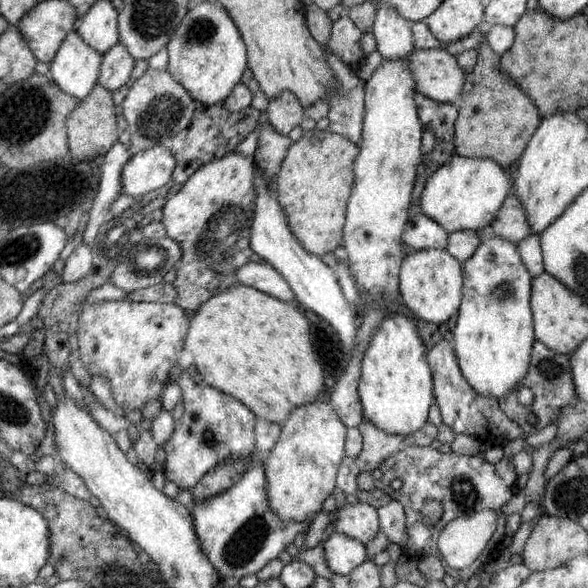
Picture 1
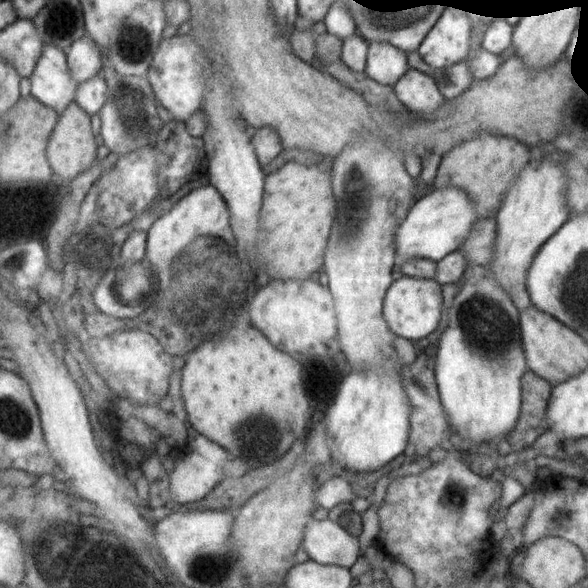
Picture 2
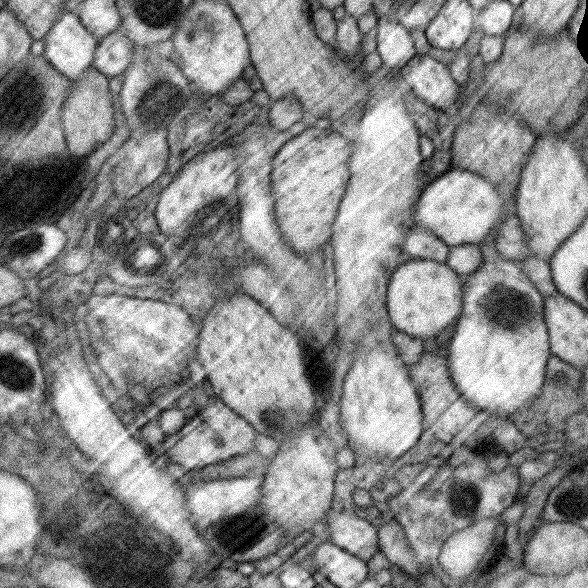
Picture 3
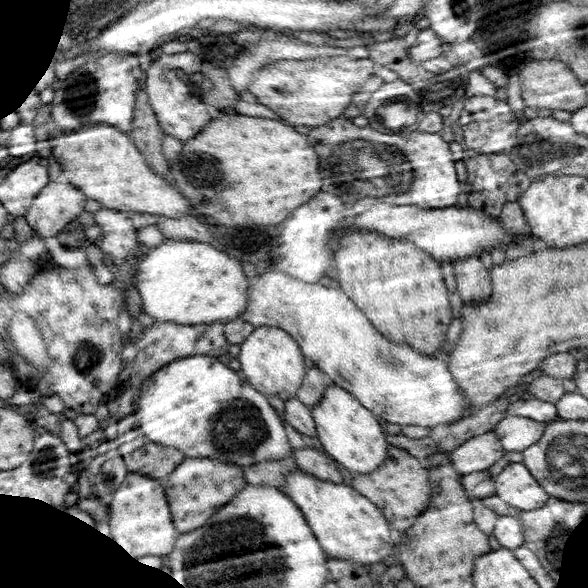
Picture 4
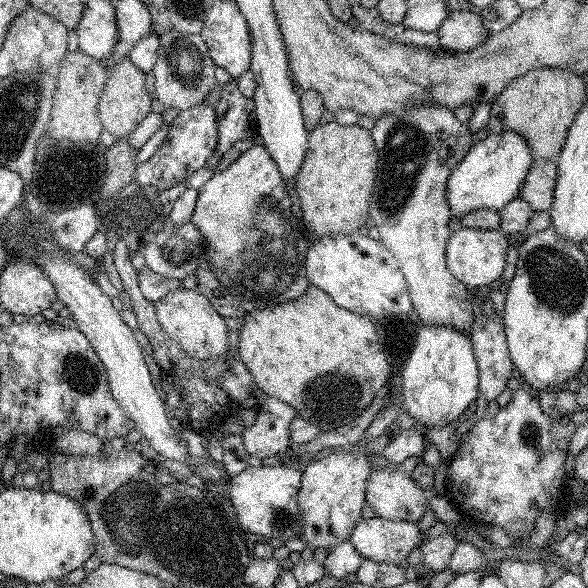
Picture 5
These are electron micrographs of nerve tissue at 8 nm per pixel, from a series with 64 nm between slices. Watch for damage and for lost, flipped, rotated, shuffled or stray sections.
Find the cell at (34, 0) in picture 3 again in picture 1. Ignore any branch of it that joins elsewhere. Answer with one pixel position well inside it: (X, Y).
(52, 21)

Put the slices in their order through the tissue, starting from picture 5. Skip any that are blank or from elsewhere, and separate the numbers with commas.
5, 2, 4, 3, 1

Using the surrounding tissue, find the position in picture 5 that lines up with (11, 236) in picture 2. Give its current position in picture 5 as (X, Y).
(63, 203)

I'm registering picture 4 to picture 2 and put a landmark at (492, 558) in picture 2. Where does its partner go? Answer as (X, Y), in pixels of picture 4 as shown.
(29, 390)

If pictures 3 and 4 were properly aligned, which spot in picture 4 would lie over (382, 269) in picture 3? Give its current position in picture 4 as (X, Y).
(303, 335)

